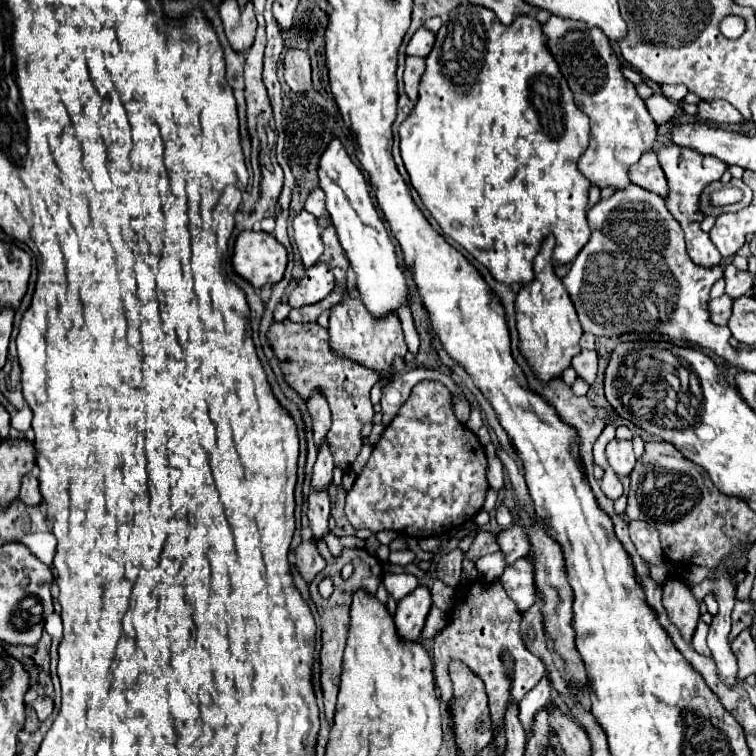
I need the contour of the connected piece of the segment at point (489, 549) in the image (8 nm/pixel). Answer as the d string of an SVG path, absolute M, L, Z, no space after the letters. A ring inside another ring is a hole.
M478 532L474 536L474 542L470 546L468 552L464 552L464 560L470 560L472 564L476 564L478 558L482 558L484 554L492 554L498 552L498 544L496 544L496 536L490 532Z

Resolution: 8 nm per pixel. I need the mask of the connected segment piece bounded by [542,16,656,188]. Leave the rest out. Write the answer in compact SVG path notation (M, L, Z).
M550 16L550 20L546 24L542 24L542 32L546 36L546 44L548 44L550 54L558 62L560 72L564 74L564 78L566 78L572 94L574 94L576 106L590 118L590 146L584 152L584 156L580 158L580 164L578 164L580 172L592 184L596 184L600 188L604 188L604 186L616 186L616 188L628 186L630 184L628 168L632 164L636 164L636 160L640 160L640 156L646 150L652 150L652 146L656 142L656 122L648 114L644 100L636 94L634 84L622 76L618 56L612 50L610 40L598 28L582 28L580 22L560 20L558 16Z

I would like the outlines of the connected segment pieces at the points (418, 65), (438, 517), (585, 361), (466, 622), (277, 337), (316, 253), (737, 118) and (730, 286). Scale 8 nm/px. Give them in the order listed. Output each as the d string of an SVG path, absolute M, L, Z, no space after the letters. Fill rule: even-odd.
M408 56L406 58L404 86L406 86L406 94L412 102L416 102L416 98L418 98L418 84L420 84L420 78L424 74L424 68L426 68L424 58L418 58L418 56Z
M438 380L418 382L394 420L384 428L372 456L346 494L350 524L370 532L394 530L412 538L440 536L472 520L488 490L486 454L464 424L454 416L450 390Z
M582 350L574 360L572 368L576 370L576 376L582 378L584 382L592 384L596 380L596 370L598 370L598 356L594 350Z
M476 582L472 586L458 586L458 600L456 606L450 614L448 626L434 638L432 646L432 658L434 658L434 680L436 686L442 692L442 702L450 706L452 698L452 682L448 676L448 664L452 660L464 662L484 684L486 684L486 694L488 694L488 704L490 704L490 718L494 724L494 732L498 732L498 722L504 718L504 708L510 698L516 702L522 700L526 692L530 692L544 676L544 664L526 650L522 638L520 638L520 620L522 614L516 612L516 604L510 602L508 594L504 588L494 582L494 584L484 584ZM502 654L510 654L516 662L514 676L508 678L502 668Z
M290 320L272 322L266 332L266 338L276 358L280 360L280 370L284 374L286 384L294 392L298 392L302 400L310 400L314 392L322 392L326 396L330 412L332 412L332 428L328 432L328 446L334 458L334 466L348 472L362 448L360 430L364 424L370 424L374 418L370 390L378 382L376 372L368 372L366 368L360 368L358 364L352 364L350 360L340 360L332 356L328 348L326 328L322 328L318 322L312 322L312 324L294 324Z
M302 210L294 218L292 228L294 228L294 244L300 252L302 266L304 268L314 266L324 252L324 244L320 240L320 226L316 224L316 218L310 212Z
M712 100L712 102L700 102L700 112L698 118L700 120L708 120L710 124L738 124L742 122L740 112L736 112L736 108L732 108L732 104L724 102L724 100Z
M728 264L724 268L724 280L726 280L726 294L732 300L744 296L746 292L750 292L752 284L754 284L750 272L740 272L740 270L734 268L734 264Z

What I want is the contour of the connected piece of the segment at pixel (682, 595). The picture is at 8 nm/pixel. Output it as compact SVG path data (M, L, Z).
M668 578L662 588L662 604L668 612L670 622L680 630L684 642L692 642L694 630L698 626L698 602L692 600L692 594L688 592L688 586L676 578Z

